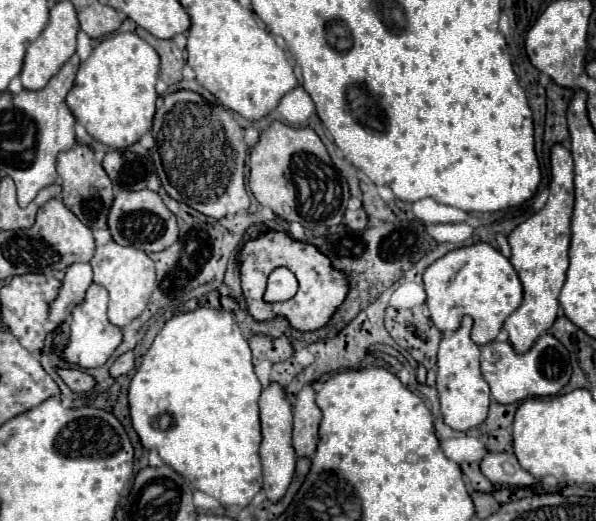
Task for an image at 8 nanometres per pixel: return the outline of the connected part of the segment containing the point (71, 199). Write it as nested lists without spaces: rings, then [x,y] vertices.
[[[74,145],[70,151],[58,157],[58,175],[62,179],[62,201],[64,205],[92,231],[108,229],[108,213],[114,201],[112,181],[108,179],[102,165],[94,159],[94,151],[88,145]]]

